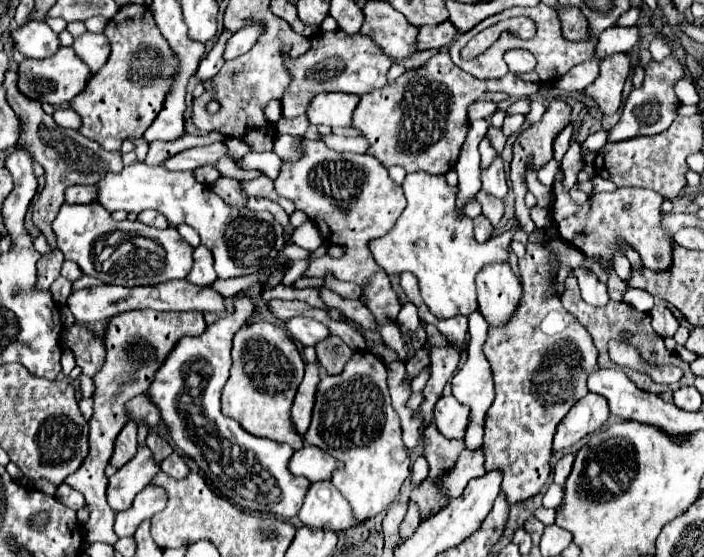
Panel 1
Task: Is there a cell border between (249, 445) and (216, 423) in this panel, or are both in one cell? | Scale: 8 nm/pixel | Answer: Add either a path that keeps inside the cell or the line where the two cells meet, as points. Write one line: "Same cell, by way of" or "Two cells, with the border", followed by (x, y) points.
Same cell, by way of (233, 427)

